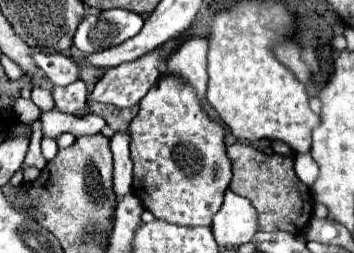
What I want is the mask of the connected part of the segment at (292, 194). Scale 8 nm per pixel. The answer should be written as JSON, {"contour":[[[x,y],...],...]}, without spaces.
{"contour":[[[235,143],[235,145],[227,147],[227,157],[231,159],[231,165],[233,165],[233,179],[231,179],[229,189],[251,201],[251,205],[257,211],[259,231],[287,231],[287,233],[293,233],[293,235],[305,231],[305,227],[311,219],[313,199],[311,199],[309,187],[303,181],[299,181],[299,177],[293,171],[293,155],[287,155],[287,157],[283,157],[283,155],[265,155],[265,153],[253,149],[249,145]]]}

